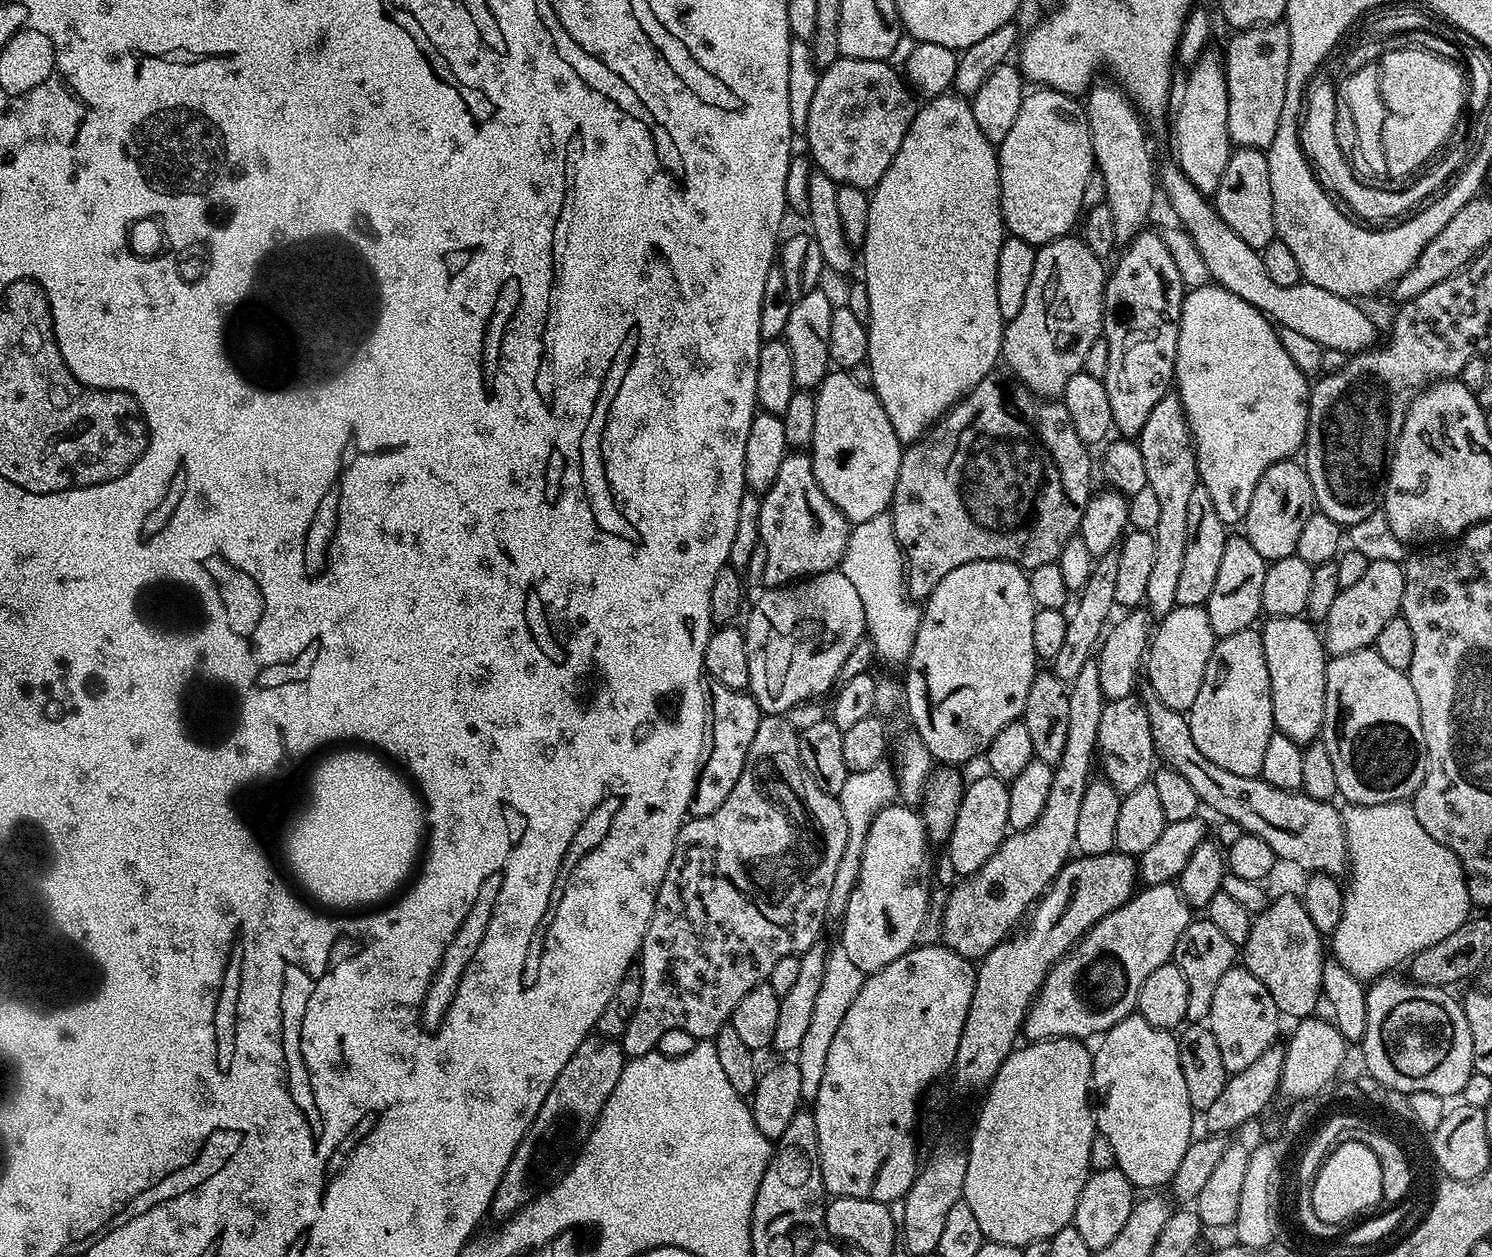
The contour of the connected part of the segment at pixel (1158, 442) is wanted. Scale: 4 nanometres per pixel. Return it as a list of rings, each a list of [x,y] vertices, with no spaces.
[[[1179,395],[1164,396],[1162,402],[1158,402],[1158,406],[1154,406],[1154,410],[1150,410],[1150,418],[1146,418],[1146,426],[1142,426],[1138,443],[1142,450],[1142,463],[1146,466],[1147,487],[1154,490],[1154,495],[1158,497],[1161,508],[1158,526],[1154,533],[1154,567],[1146,585],[1146,598],[1144,599],[1147,611],[1153,617],[1159,618],[1170,614],[1170,610],[1177,605],[1178,577],[1182,571],[1183,556],[1186,555],[1186,509],[1190,503],[1191,492],[1198,486],[1196,450],[1192,447],[1192,435],[1188,432],[1188,420],[1184,417],[1184,407]]]

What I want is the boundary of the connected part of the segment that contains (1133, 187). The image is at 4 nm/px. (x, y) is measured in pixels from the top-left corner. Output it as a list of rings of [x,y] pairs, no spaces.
[[[1097,83],[1088,89],[1084,113],[1090,126],[1095,171],[1100,172],[1102,182],[1106,182],[1104,203],[1110,206],[1110,218],[1114,218],[1116,243],[1123,246],[1129,244],[1147,225],[1144,223],[1152,212],[1156,196],[1158,200],[1158,168],[1152,165],[1148,140],[1144,137],[1145,121],[1133,104],[1132,97],[1119,84],[1107,83]]]

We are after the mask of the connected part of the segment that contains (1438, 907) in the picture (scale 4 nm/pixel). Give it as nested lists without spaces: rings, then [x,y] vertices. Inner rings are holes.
[[[1411,803],[1354,804],[1345,807],[1342,815],[1352,881],[1346,884],[1342,919],[1330,933],[1330,952],[1350,974],[1361,982],[1371,982],[1396,970],[1403,960],[1411,961],[1426,946],[1434,946],[1434,942],[1454,934],[1458,926],[1469,920],[1474,905],[1466,890],[1460,859],[1422,830]]]

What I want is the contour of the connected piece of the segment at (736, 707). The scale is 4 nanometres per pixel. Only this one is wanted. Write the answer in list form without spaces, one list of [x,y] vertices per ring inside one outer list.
[[[711,678],[704,680],[704,701],[706,702],[706,722],[700,755],[700,773],[696,776],[696,789],[690,798],[688,816],[709,816],[730,798],[742,766],[746,766],[746,754],[754,734],[758,734],[758,722],[762,715],[760,708],[747,691],[722,686],[722,682]]]

